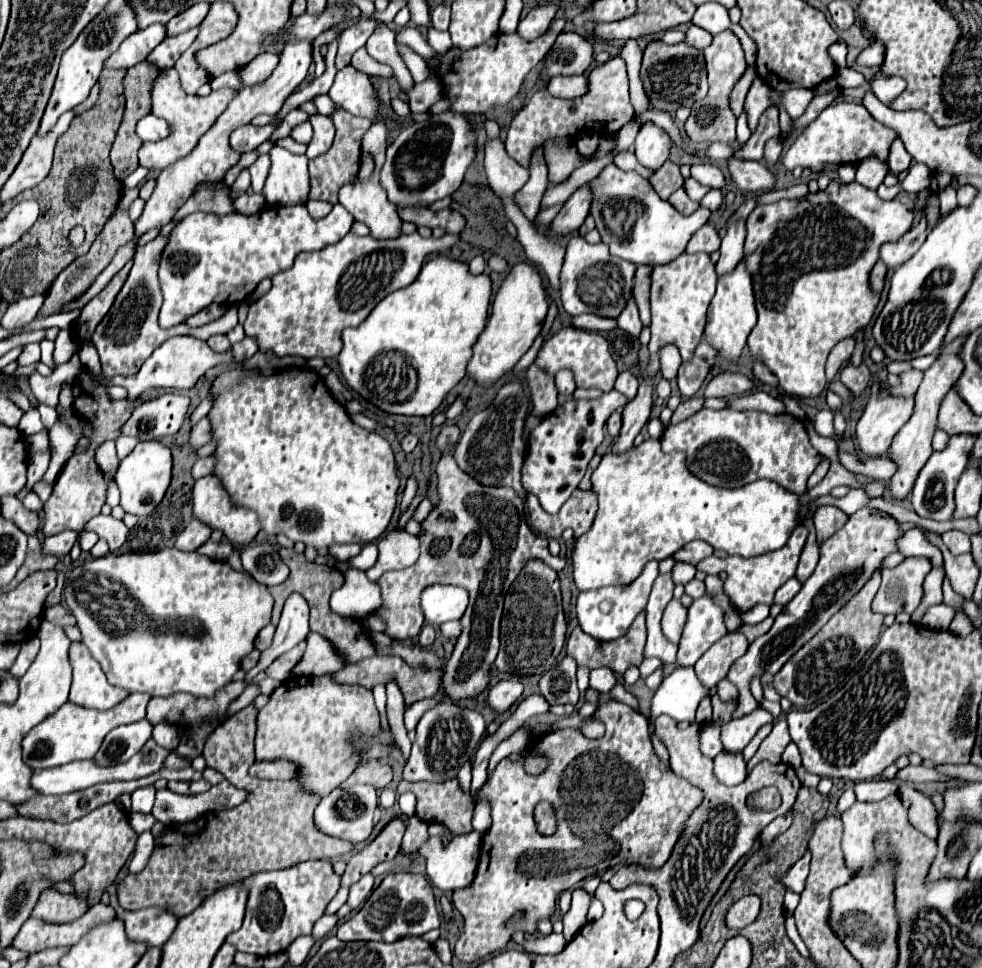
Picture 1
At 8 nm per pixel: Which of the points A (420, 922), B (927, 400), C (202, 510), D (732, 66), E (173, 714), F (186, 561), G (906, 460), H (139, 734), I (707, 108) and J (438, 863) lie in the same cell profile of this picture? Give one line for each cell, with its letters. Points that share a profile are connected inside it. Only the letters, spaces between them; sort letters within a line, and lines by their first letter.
A
B G
C
D I
E
F
H
J

